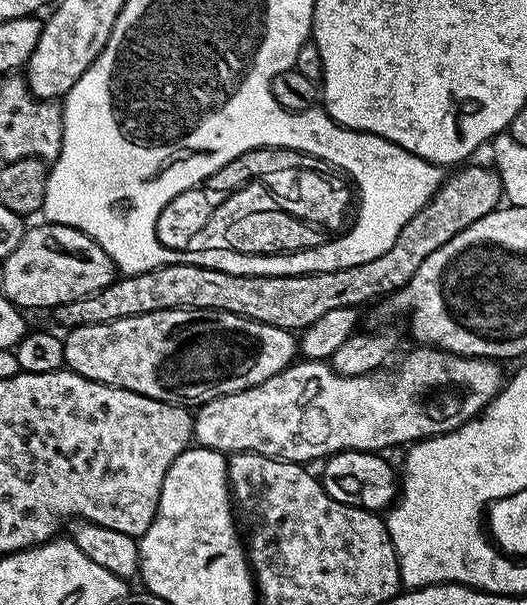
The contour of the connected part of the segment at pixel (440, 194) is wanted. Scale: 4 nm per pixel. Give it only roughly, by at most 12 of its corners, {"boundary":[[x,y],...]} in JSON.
{"boundary":[[466,163],[376,259],[291,277],[192,263],[53,310],[63,330],[169,309],[301,331],[385,299],[503,200]]}

